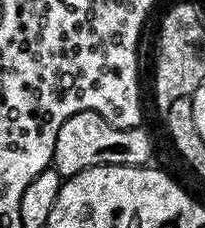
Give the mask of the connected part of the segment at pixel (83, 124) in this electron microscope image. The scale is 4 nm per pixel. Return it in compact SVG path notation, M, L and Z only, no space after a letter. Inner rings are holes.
M94 110L79 112L63 120L63 128L55 136L52 169L58 170L62 179L96 166L143 166L153 154L153 142L141 126L123 128L103 120Z

